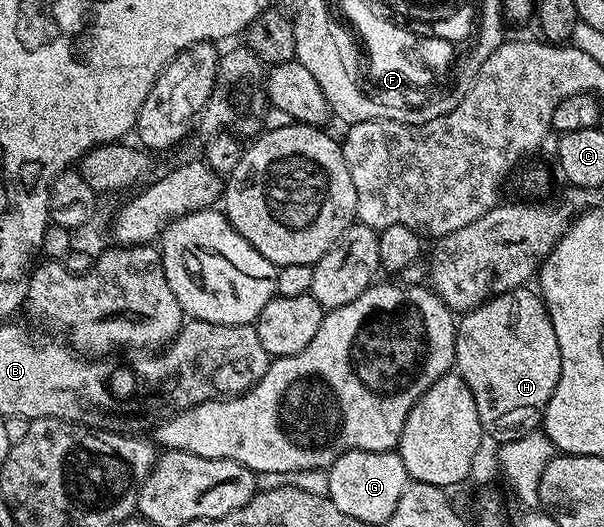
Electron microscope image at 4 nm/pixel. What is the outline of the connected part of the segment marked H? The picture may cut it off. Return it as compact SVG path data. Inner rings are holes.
M522 286L515 290L507 290L503 294L493 296L489 300L483 300L477 307L464 313L456 321L457 337L455 338L455 371L457 375L467 382L467 390L471 390L471 398L475 398L475 410L479 410L479 422L482 433L486 437L501 436L500 438L514 438L532 432L542 423L547 402L551 402L551 394L555 394L555 386L559 386L561 377L561 355L559 354L559 338L555 338L555 326L551 322L549 312L545 308L545 302L532 287Z

